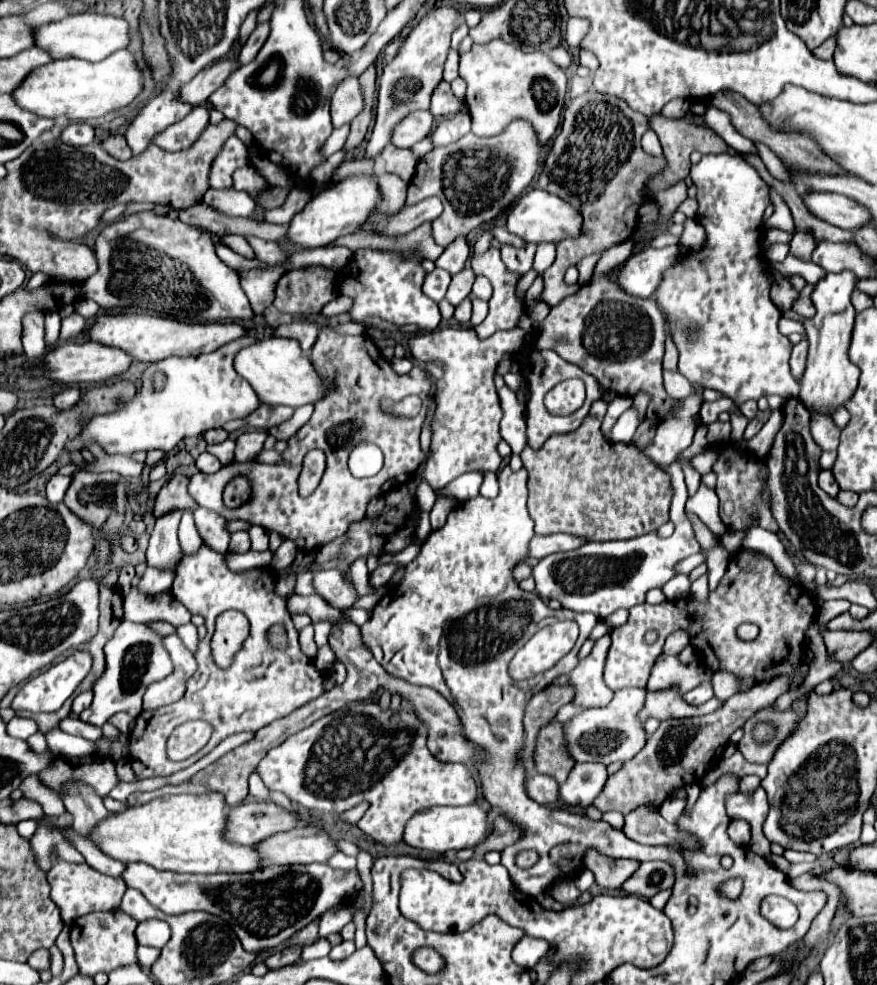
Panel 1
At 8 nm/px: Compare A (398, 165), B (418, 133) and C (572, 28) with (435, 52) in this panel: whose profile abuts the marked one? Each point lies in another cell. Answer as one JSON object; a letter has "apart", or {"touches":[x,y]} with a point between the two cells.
{"A":{"touches":[384,149]},"B":{"touches":[401,120]},"C":"apart"}

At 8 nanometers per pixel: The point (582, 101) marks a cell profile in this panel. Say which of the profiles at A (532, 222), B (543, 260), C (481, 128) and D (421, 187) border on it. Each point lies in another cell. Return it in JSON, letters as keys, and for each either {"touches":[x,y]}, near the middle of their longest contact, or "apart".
{"A":{"touches":[567,203]},"B":{"touches":[553,260]},"C":{"touches":[563,108]},"D":{"touches":[541,166]}}

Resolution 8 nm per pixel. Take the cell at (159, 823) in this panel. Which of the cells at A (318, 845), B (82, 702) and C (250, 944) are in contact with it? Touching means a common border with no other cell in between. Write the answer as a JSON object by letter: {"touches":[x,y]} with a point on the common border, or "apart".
{"A":{"touches":[258,856]},"B":"apart","C":{"touches":[190,873]}}

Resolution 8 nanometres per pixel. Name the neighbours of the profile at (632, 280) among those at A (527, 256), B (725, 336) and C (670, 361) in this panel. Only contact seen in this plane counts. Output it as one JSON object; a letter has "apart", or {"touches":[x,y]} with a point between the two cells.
{"A":"apart","B":{"touches":[664,272]},"C":"apart"}

